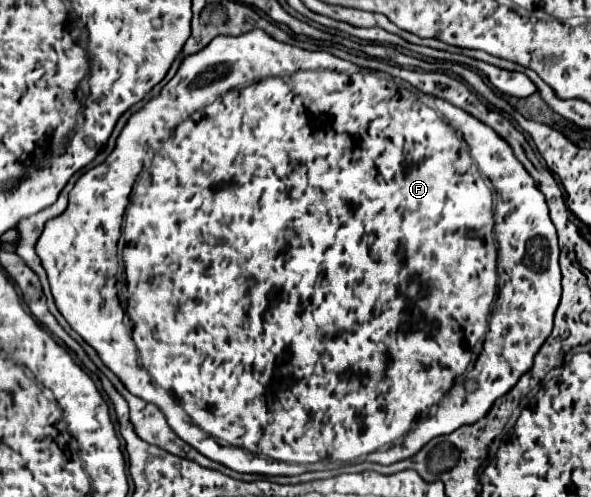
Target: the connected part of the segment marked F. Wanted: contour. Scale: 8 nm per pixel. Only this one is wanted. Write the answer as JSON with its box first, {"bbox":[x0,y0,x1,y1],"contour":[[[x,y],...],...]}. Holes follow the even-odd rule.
{"bbox":[35,29,561,476],"contour":[[[255,29],[255,31],[251,31],[247,35],[239,35],[239,37],[231,37],[231,35],[227,37],[225,35],[225,37],[213,39],[203,51],[197,51],[195,55],[189,55],[183,59],[177,75],[161,89],[161,93],[157,97],[153,97],[143,109],[139,109],[137,113],[131,115],[131,119],[123,127],[121,135],[117,137],[117,145],[115,145],[113,153],[105,159],[105,163],[101,163],[101,165],[97,165],[97,167],[93,167],[81,175],[81,179],[75,183],[75,187],[68,195],[67,209],[59,217],[49,219],[45,223],[45,229],[35,243],[35,251],[43,263],[43,269],[47,271],[51,293],[55,297],[55,305],[61,311],[61,315],[67,319],[67,323],[97,351],[101,361],[121,379],[121,383],[135,397],[151,401],[163,411],[163,415],[167,417],[167,423],[183,441],[187,441],[191,447],[195,447],[205,457],[209,457],[217,463],[223,463],[225,467],[239,471],[239,473],[294,476],[305,473],[305,471],[337,469],[341,465],[355,463],[355,461],[362,459],[371,463],[389,465],[389,463],[395,463],[395,461],[401,461],[401,459],[415,455],[415,451],[419,451],[435,435],[451,433],[457,427],[475,423],[477,419],[487,415],[487,411],[491,409],[495,399],[503,397],[519,381],[519,377],[531,369],[535,353],[545,343],[545,339],[551,335],[553,315],[555,315],[555,309],[557,309],[559,299],[561,299],[561,271],[559,271],[557,259],[555,259],[555,263],[551,263],[551,235],[557,237],[555,227],[549,219],[549,209],[547,209],[543,193],[535,187],[535,181],[525,171],[525,167],[519,163],[519,159],[515,157],[509,143],[503,137],[499,137],[489,125],[485,125],[477,117],[469,115],[467,111],[463,111],[463,109],[459,109],[459,107],[455,107],[455,105],[451,105],[439,97],[421,93],[417,89],[413,89],[413,91],[407,89],[401,79],[397,79],[389,73],[363,69],[363,67],[353,65],[349,61],[343,61],[343,59],[339,59],[331,53],[325,53],[325,51],[305,51],[301,47],[275,41],[265,31]],[[143,163],[151,163],[149,171],[137,179],[139,171],[143,169]],[[485,177],[491,179],[493,189],[487,187]],[[495,221],[497,221],[497,233],[493,231]],[[121,227],[123,227],[125,245],[121,251],[123,269],[119,275],[117,273],[119,271],[119,247],[117,247],[117,243],[119,243]],[[467,379],[477,381],[477,391],[465,389]]]}

